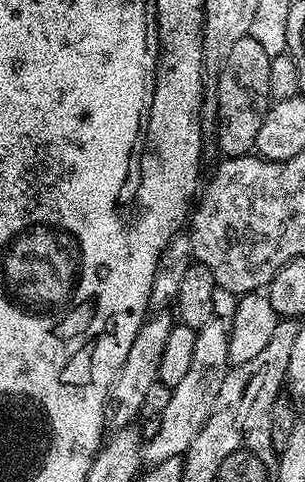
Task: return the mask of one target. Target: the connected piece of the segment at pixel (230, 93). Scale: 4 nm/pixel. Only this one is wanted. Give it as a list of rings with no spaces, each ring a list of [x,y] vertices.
[[[247,36],[236,40],[236,44],[228,48],[228,56],[218,69],[216,141],[225,157],[243,158],[254,150],[260,124],[264,124],[264,116],[269,112],[272,101],[268,92],[270,59],[259,40]]]

